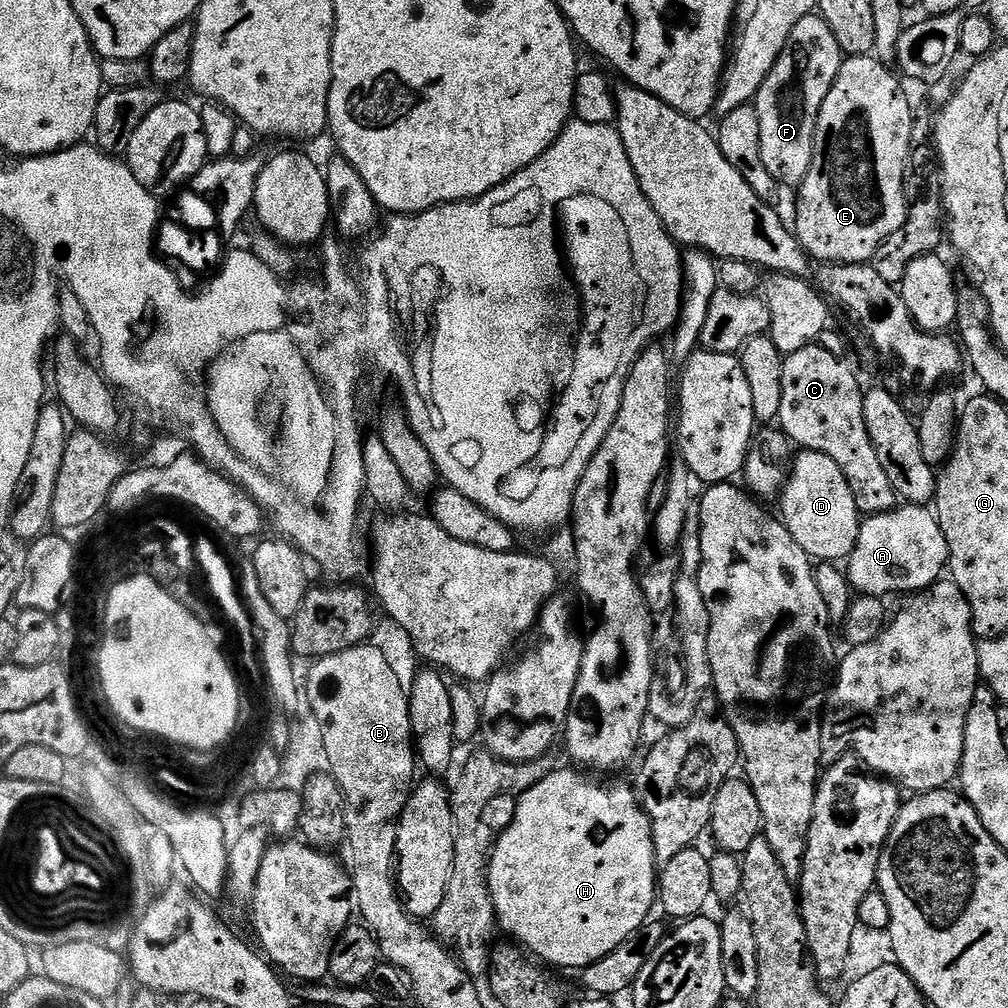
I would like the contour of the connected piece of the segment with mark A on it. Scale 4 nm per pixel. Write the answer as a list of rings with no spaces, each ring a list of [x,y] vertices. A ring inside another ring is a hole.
[[[904,504],[890,512],[869,515],[861,523],[858,542],[846,561],[846,575],[851,587],[860,596],[877,598],[896,596],[899,592],[922,592],[937,583],[947,568],[948,550],[943,530],[935,511],[922,504]]]

